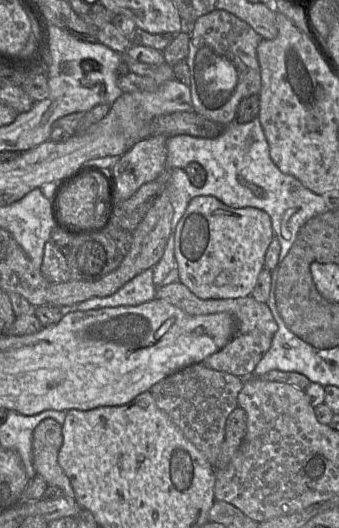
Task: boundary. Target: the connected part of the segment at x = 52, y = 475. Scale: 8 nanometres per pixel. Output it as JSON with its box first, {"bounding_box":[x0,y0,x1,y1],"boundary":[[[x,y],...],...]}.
{"bounding_box":[32,418,75,498],"boundary":[[[46,418],[34,429],[32,435],[33,464],[36,474],[40,475],[48,486],[56,486],[63,492],[65,498],[75,498],[70,480],[58,464],[58,453],[63,443],[62,425],[56,420]]]}

